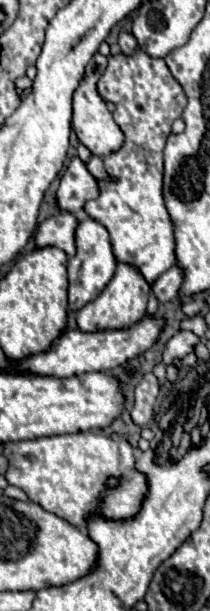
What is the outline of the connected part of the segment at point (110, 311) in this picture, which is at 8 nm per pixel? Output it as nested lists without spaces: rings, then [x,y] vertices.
[[[118,264],[114,278],[102,290],[102,294],[88,302],[76,316],[76,324],[82,332],[102,332],[102,330],[124,330],[132,324],[140,322],[146,316],[146,302],[150,296],[148,282],[140,276],[140,272],[128,264]]]

